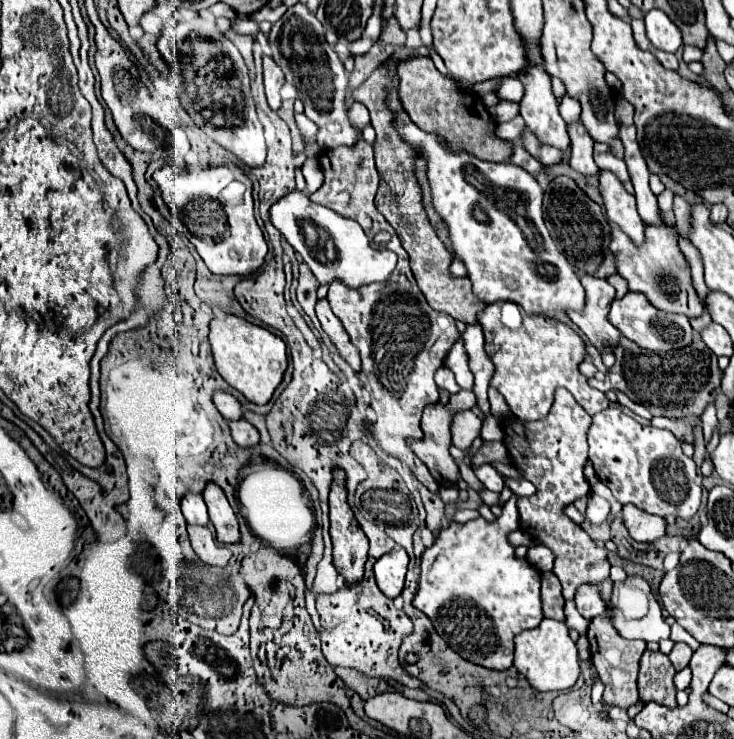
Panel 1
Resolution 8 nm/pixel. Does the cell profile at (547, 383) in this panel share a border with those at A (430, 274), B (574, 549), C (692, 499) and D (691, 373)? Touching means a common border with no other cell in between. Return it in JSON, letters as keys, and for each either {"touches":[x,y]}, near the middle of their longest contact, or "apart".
{"A":{"touches":[479,313]},"B":{"touches":[551,405]},"C":{"touches":[602,410]},"D":{"touches":[594,387]}}

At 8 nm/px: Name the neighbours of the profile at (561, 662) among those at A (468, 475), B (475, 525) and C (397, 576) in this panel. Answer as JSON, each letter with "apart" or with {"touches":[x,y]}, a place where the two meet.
{"A":"apart","B":{"touches":[519,633]},"C":"apart"}

